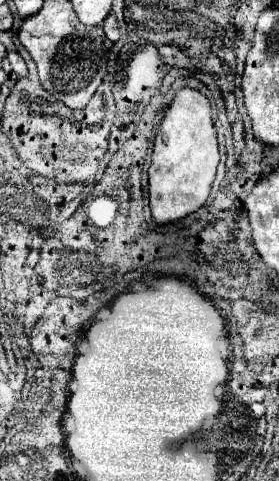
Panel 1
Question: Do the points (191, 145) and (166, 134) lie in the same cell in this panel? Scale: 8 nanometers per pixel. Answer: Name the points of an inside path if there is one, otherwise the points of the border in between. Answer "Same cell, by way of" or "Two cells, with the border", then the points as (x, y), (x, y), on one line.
Same cell, by way of (177, 141)

